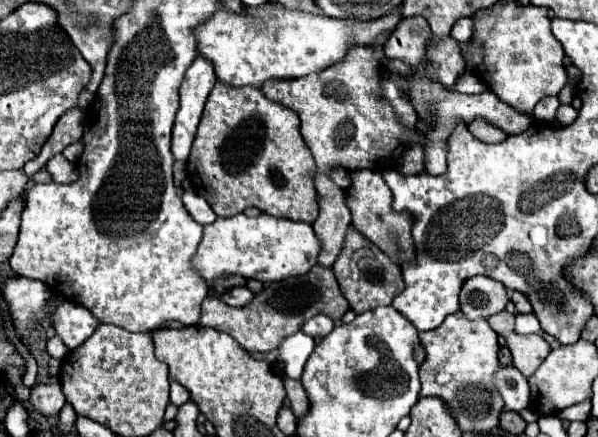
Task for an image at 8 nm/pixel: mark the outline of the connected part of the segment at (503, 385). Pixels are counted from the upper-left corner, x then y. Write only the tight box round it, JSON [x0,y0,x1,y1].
[493,366,529,412]

